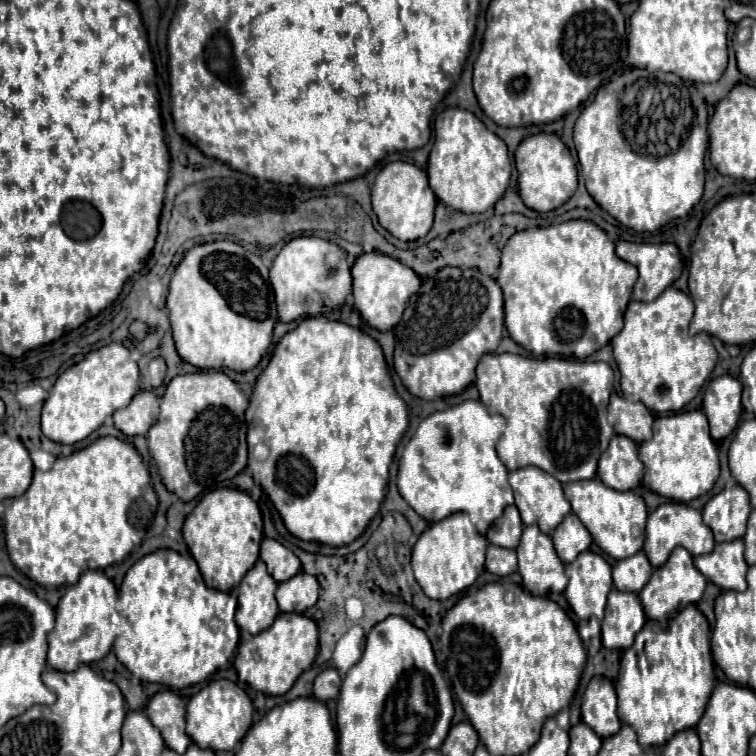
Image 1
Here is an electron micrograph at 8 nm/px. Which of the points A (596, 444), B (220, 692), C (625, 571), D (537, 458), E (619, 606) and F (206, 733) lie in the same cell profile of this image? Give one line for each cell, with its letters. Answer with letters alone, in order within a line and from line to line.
A D
B F
C
E

